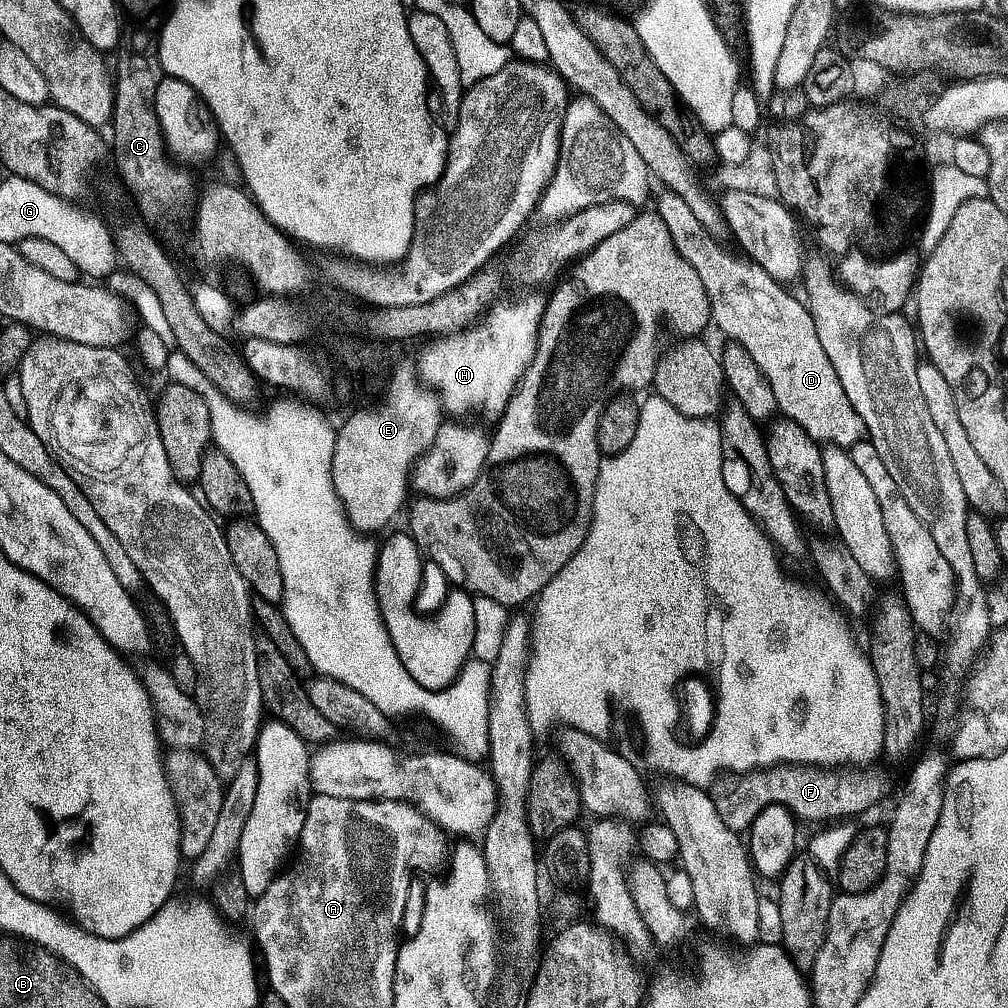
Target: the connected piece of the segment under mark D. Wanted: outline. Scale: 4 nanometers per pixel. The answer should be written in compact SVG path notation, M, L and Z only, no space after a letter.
M661 191L656 211L668 226L677 252L696 270L702 279L705 292L712 306L713 321L728 336L728 340L741 344L750 352L774 392L779 411L801 426L820 444L852 449L867 439L864 420L855 412L838 373L834 370L828 353L816 331L814 320L807 305L798 302L781 283L778 283L756 264L728 252L711 234L709 227L696 218L684 198L672 191Z

